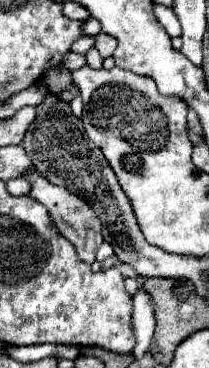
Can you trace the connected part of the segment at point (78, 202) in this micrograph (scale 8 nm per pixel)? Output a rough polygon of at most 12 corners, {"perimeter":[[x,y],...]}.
{"perimeter":[[37,171],[29,197],[85,263],[103,243],[101,221],[81,197]]}

